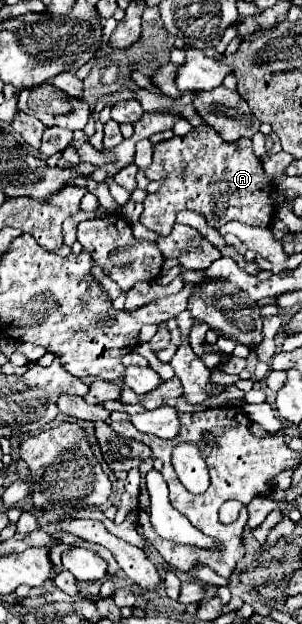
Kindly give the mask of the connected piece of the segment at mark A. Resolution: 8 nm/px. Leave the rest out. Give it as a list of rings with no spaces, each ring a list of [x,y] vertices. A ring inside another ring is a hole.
[[[201,124],[185,136],[173,136],[153,144],[153,162],[145,170],[145,176],[149,180],[165,178],[165,182],[155,194],[145,198],[145,210],[139,222],[161,236],[167,236],[179,210],[195,210],[203,214],[207,224],[213,228],[229,220],[267,228],[271,216],[275,214],[269,200],[273,188],[263,176],[261,162],[253,154],[251,143],[249,138],[225,142],[209,124]]]

